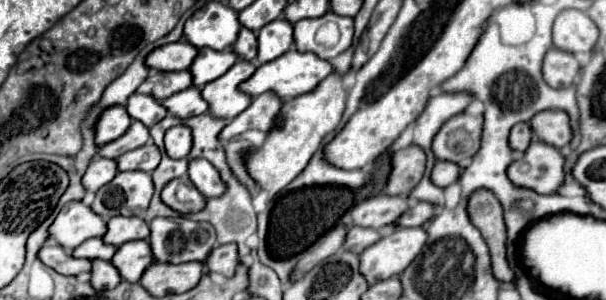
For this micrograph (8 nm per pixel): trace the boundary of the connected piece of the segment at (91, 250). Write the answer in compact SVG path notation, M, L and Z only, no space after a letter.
M93 237L93 239L87 239L85 243L81 243L71 255L73 257L83 257L83 259L105 259L105 261L111 261L113 253L115 253L115 247L105 245L101 237Z

